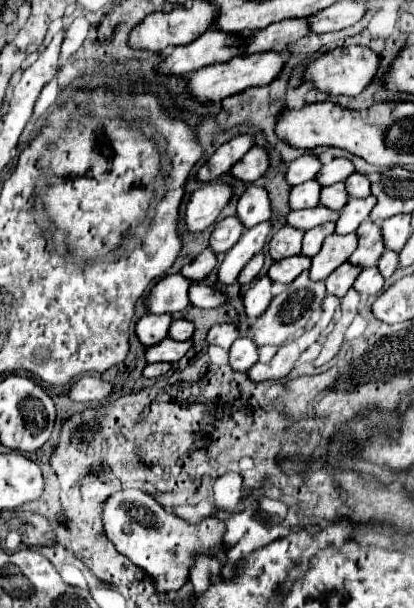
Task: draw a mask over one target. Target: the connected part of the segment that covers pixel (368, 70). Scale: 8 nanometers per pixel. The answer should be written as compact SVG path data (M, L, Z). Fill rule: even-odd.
M357 45L337 47L337 49L323 53L321 57L317 57L315 61L311 61L305 67L303 85L307 85L309 89L317 89L321 93L327 93L329 97L359 95L371 83L373 75L377 73L377 67L379 67L379 57L371 49L357 47Z

